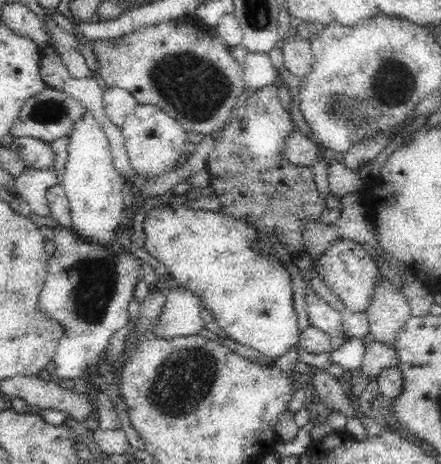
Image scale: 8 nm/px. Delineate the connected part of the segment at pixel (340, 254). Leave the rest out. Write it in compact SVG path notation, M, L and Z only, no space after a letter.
M339 238L334 239L330 246L323 257L316 259L314 265L318 268L320 276L328 282L332 292L344 302L347 313L362 313L371 302L371 295L377 281L384 278L378 276L378 269L374 266L371 255L368 255L356 242Z

